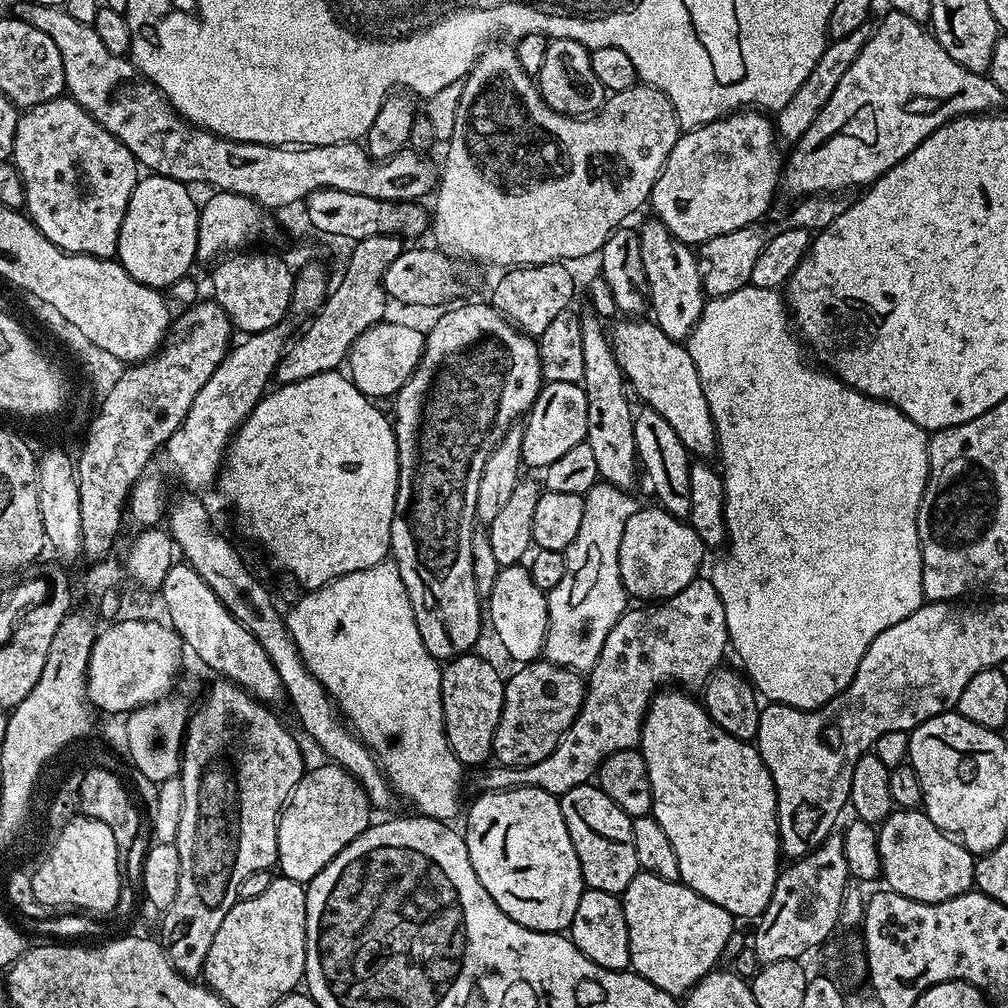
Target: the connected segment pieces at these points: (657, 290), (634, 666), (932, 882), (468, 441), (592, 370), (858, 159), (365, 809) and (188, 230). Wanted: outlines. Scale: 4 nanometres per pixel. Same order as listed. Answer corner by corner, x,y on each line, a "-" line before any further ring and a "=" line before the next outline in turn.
649,218
644,225
639,225
638,231
641,244
642,270
645,271
646,282
649,284
651,319
660,327
662,334
666,334
671,340
687,341
706,303
705,277
702,275
701,261
689,245
683,244
678,238
674,238
674,234
670,234
670,230
666,230
666,226
661,220
=
697,578
678,594
668,600
653,603
649,612
643,612
640,606
629,607
627,612
614,622
614,630
606,634
606,642
602,646
602,654
598,654
598,662
586,676
584,701
574,718
574,722
564,731
558,746
542,762
534,762
534,766
525,768
505,768
488,766
477,778
477,789
485,792
498,792
502,788
541,788
557,798
564,796
566,790
574,790
574,786
587,784
599,773
600,764
610,754
618,750
630,750
640,743
640,731
644,725
644,715
653,696
665,686
679,686
684,690
703,689
704,683
721,667
724,651
729,651
728,631
726,630
726,610
722,610
722,598
718,598
718,590
714,590
711,579
=
894,810
879,825
882,880
891,891
911,900
937,904
973,891
976,860
959,840
948,836
922,810
=
491,303
464,304
453,312
448,312
432,329
427,329
424,338
424,353
418,362
418,366
411,378
402,386
402,390
394,397
396,403
396,416
394,415
394,427
396,430
396,445
398,446
398,466
400,477
398,478
398,494
394,502
394,518
390,522
390,549
391,559
398,566
398,574
402,574
402,582
406,586
406,594
412,603
414,618
418,622
418,634
422,634
422,642
426,650
435,660
447,662
455,660
457,656
471,653
480,636
480,616
482,620
482,598
476,589
474,574
472,573
472,532
478,527
476,518
476,503
478,502
478,482
482,482
482,470
486,466
486,460
498,446
498,442
509,432
521,418
527,417
532,404
538,398
543,371
540,368
539,346
533,337
521,332
506,319
=
595,314
580,316
582,328
583,378
584,393
588,399
588,439
590,451
598,462
600,480
616,488
631,489
631,484
638,476
638,457
634,442
634,408
625,397
622,386
625,384
624,372
618,366
616,355
612,350
609,333
604,332
602,320
=
888,10
885,13
885,16
880,20
880,25
877,23
873,27
872,36
866,42
866,46
862,46
862,54
858,54
858,58
854,58
854,66
850,66
850,70
846,70
846,74
842,74
842,82
838,82
834,94
830,94
830,102
826,102
826,106
822,106
822,114
818,114
818,118
814,118
814,126
810,126
810,130
806,130
806,134
802,134
800,141
789,151
792,152
789,156
787,153
786,163
782,168
782,188
783,191
788,191
790,195
812,196
815,192
820,192
819,194
840,194
845,191
843,188
856,188
859,184
870,186
879,176
883,176
895,164
902,162
902,158
906,158
906,154
914,151
922,141
930,138
930,134
934,134
934,130
938,130
946,122
950,122
959,116
979,116
1005,107
1006,98
1002,94
1002,90
998,90
998,86
992,81
991,75
971,72
966,70
966,66
958,66
958,62
954,62
954,58
950,58
950,54
946,54
946,50
942,50
942,46
938,43
936,37
921,21
910,18
904,12
=
324,762
321,768
309,767
288,795
288,803
281,808
280,819
276,821
279,875
307,885
358,834
367,830
373,823
372,815
374,809
366,790
349,772
331,762
=
151,174
137,179
122,218
122,230
118,234
115,259
138,282
151,288
171,289
174,282
189,275
192,264
197,263
196,243
200,208
198,200
191,196
189,185
174,178

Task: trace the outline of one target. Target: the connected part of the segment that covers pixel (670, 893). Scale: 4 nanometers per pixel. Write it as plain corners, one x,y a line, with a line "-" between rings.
643,870
626,886
622,894
624,917
628,927
628,945
630,946
631,971
646,978
658,990
668,996
683,997
700,982
706,973
713,971
725,955
726,942
734,934
734,918
722,906
714,906
706,898
702,898
694,890
690,890
683,882
658,878

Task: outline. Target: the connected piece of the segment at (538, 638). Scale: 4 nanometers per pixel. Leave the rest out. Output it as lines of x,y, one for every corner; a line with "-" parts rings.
523,563
501,567
498,578
494,578
494,590
490,590
486,597
486,616
492,619
492,628
505,654
517,660
517,665
541,659
548,629
548,598
546,592
534,584
529,569

